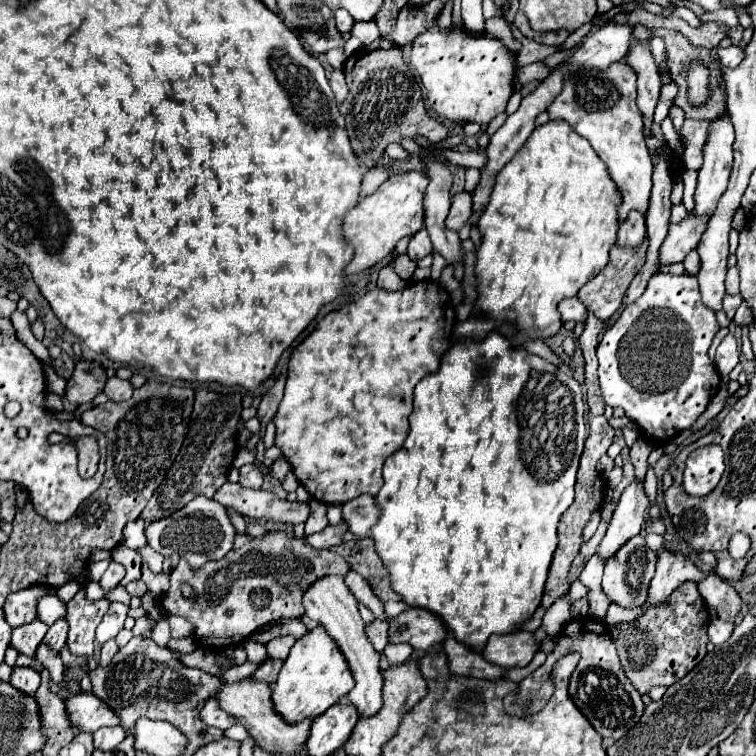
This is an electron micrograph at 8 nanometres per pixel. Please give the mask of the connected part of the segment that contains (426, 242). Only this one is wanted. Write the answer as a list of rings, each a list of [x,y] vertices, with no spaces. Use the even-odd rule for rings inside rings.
[[[422,229],[412,237],[410,247],[408,247],[408,255],[410,255],[412,261],[418,261],[418,259],[422,259],[422,257],[426,257],[430,253],[432,253],[432,243],[430,243],[428,231]]]

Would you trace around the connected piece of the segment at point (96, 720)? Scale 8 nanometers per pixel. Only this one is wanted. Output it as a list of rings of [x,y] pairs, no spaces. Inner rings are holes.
[[[80,693],[68,697],[64,701],[64,709],[70,725],[76,727],[80,733],[94,733],[100,727],[112,727],[120,721],[118,715],[108,705],[104,705],[94,693]]]

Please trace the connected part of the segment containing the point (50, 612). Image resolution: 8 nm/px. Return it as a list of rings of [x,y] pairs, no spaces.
[[[44,595],[38,599],[38,619],[52,625],[58,617],[66,615],[66,605],[56,595]]]

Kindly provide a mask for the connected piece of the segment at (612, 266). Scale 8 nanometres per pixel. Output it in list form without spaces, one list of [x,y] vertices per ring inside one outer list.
[[[644,239],[644,243],[638,245],[638,247],[618,247],[618,245],[614,245],[614,247],[610,249],[610,261],[608,261],[608,265],[606,265],[594,279],[590,279],[590,281],[582,287],[582,291],[578,293],[580,301],[582,301],[596,317],[600,317],[602,321],[610,319],[610,317],[618,311],[618,307],[620,307],[620,303],[622,303],[622,297],[624,297],[630,281],[632,281],[634,275],[640,271],[640,267],[644,265],[644,259],[646,259],[646,239]]]

